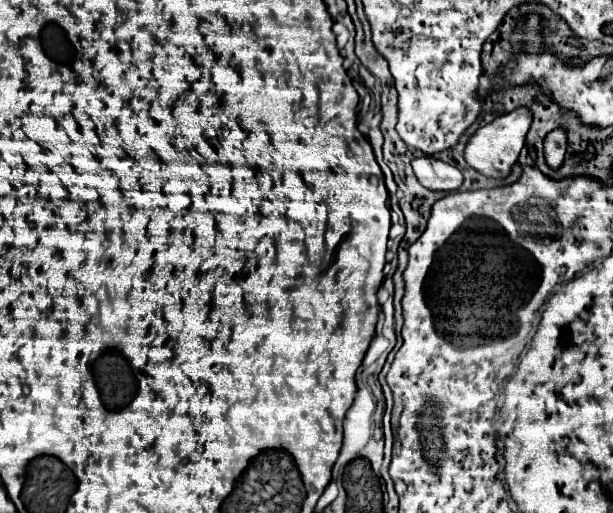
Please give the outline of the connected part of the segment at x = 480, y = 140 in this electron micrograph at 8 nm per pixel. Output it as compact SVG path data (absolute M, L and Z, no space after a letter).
M518 108L506 116L500 116L496 118L494 122L482 126L466 144L464 148L464 158L466 158L466 164L470 168L474 168L476 172L488 176L488 178L506 178L514 166L514 162L518 160L518 154L524 146L524 138L526 138L526 132L530 128L530 122L532 122L532 116L526 108Z

